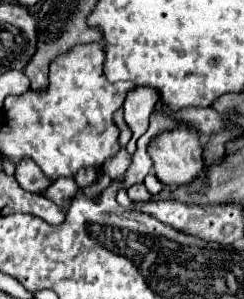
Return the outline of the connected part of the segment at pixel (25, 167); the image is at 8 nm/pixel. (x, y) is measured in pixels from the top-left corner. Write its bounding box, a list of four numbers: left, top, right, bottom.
[16,160,50,194]

